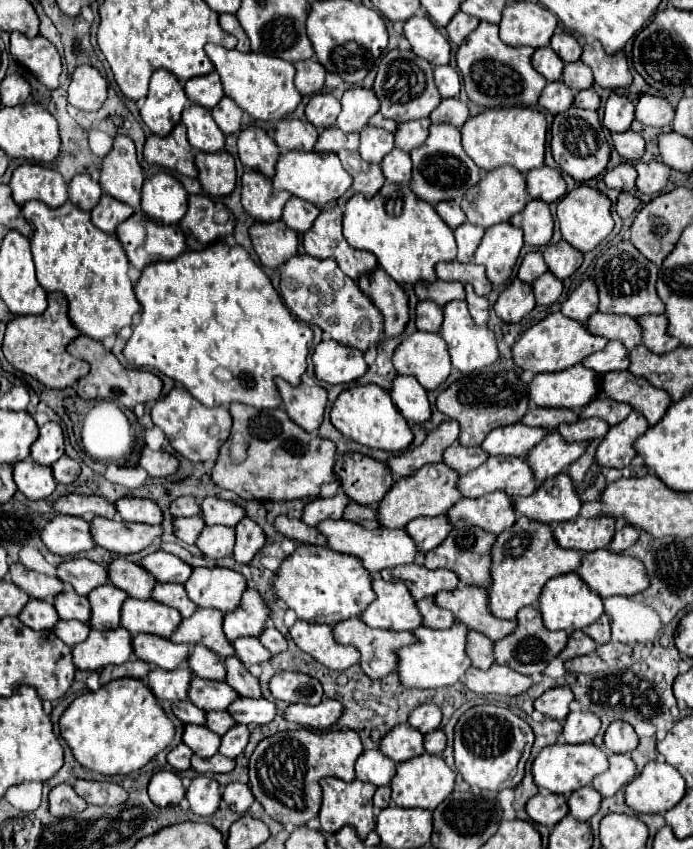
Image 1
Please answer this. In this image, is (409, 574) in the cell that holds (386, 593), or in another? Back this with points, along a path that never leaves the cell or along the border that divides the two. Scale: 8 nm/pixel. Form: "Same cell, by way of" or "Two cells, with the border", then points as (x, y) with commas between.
Two cells, with the border (378, 575), (381, 576), (385, 581), (403, 582), (404, 586), (407, 586), (408, 594), (411, 594), (412, 600), (415, 600), (416, 602)

